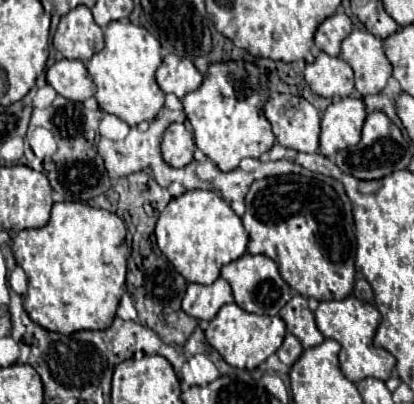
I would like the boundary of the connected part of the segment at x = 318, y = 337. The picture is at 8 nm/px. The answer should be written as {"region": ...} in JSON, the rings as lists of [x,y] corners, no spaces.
{"region":[[[293,294],[293,298],[279,310],[279,316],[285,320],[287,330],[301,340],[303,348],[317,346],[325,340],[315,324],[313,312],[309,310],[305,296]]]}

